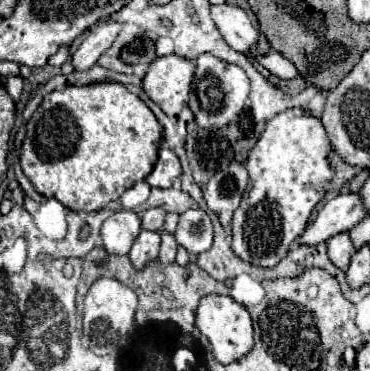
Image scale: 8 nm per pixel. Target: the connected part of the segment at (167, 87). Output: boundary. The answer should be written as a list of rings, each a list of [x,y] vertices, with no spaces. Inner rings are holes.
[[[176,54],[156,58],[144,76],[144,92],[162,108],[162,112],[176,116],[184,106],[188,106],[194,70],[194,60],[186,60]]]

